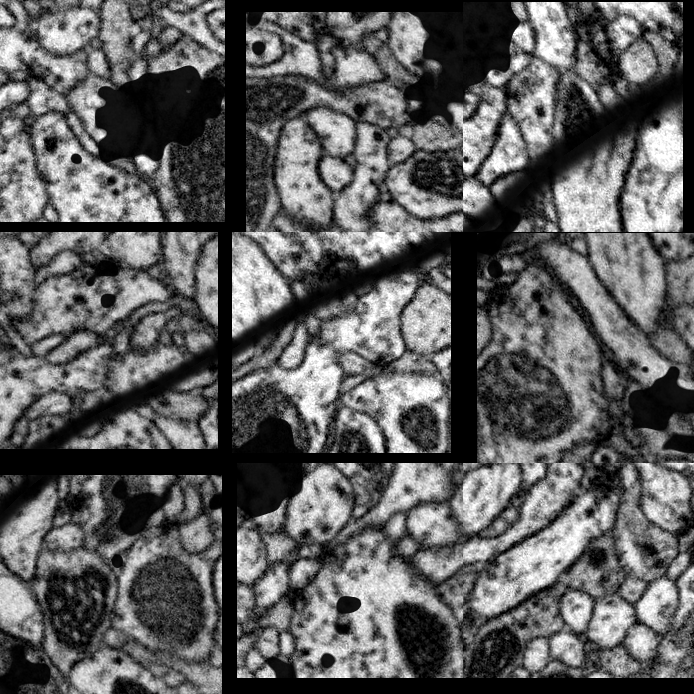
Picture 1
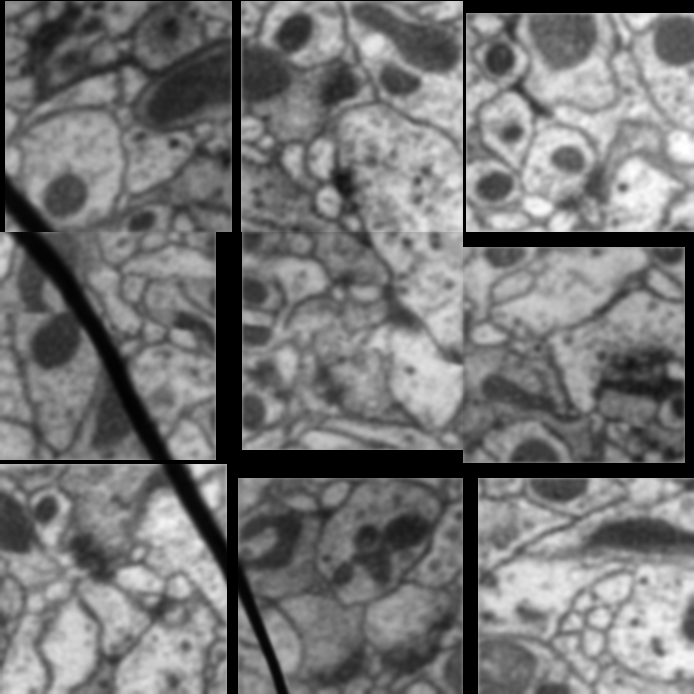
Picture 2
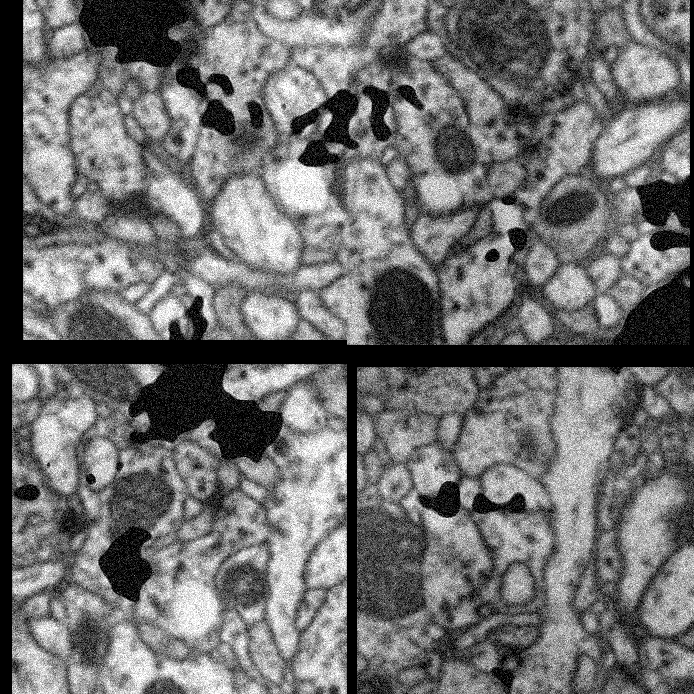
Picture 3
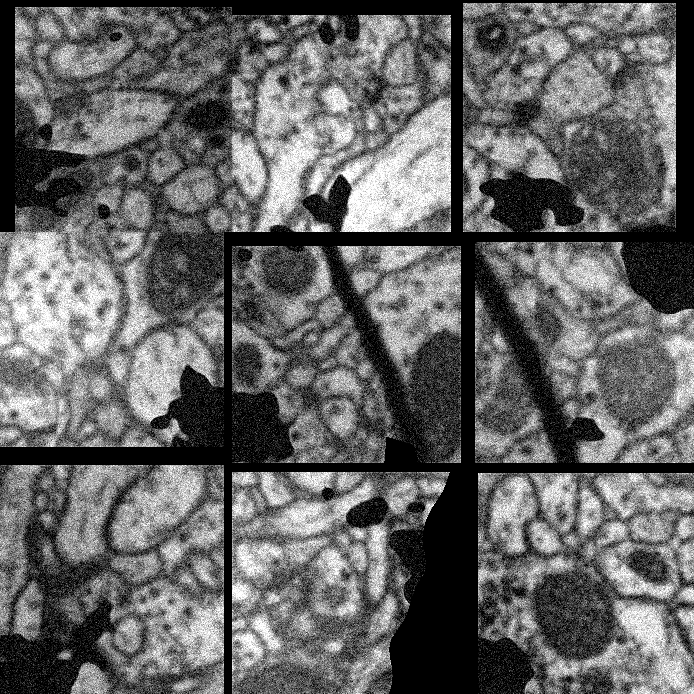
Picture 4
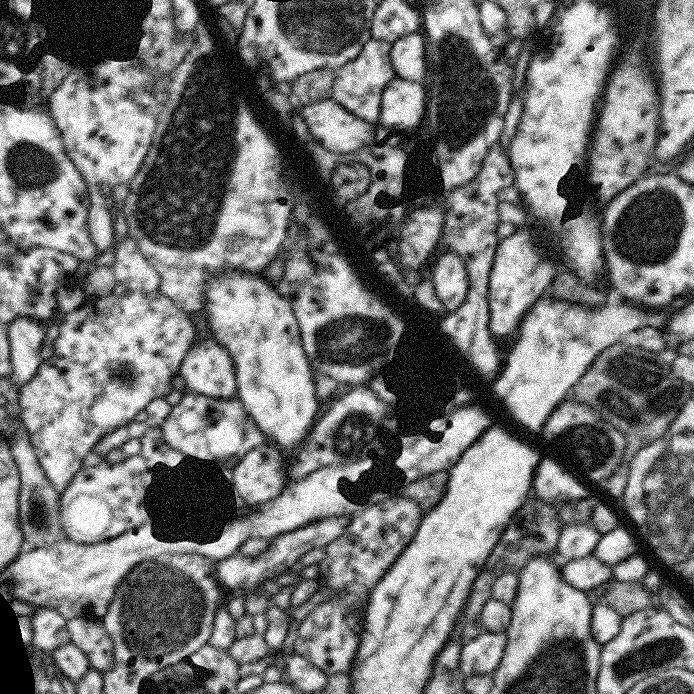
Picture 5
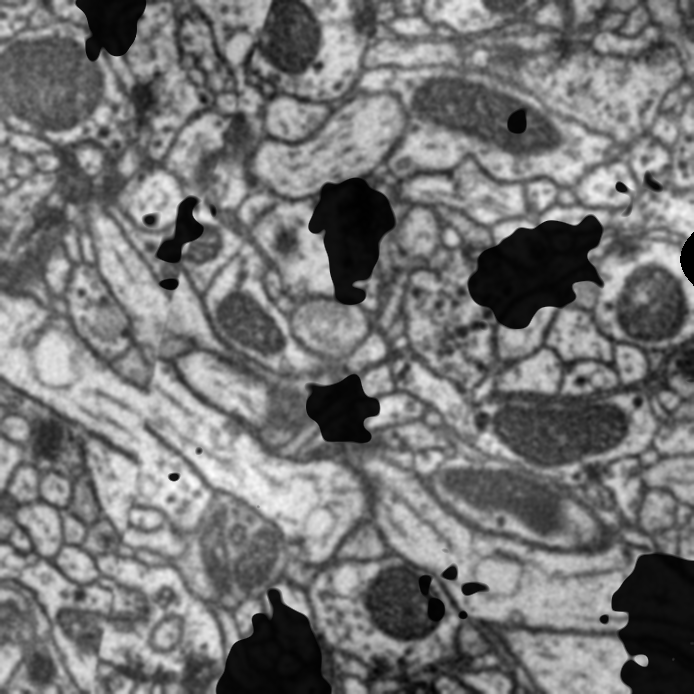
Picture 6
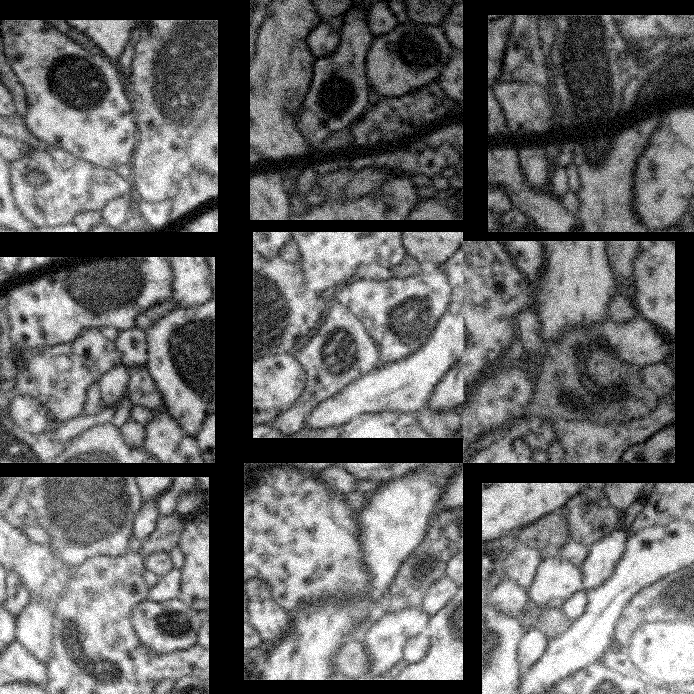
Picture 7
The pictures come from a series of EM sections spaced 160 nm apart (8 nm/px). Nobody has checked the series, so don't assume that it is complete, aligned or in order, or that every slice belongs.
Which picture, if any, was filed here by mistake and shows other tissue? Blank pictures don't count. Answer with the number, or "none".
2

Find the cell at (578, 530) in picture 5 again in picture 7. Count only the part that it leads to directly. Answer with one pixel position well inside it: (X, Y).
(522, 567)

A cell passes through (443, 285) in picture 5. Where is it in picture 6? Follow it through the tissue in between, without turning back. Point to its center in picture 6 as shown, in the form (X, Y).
(394, 408)

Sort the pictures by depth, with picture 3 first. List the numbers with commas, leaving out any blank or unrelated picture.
3, 4, 1, 7, 6, 5

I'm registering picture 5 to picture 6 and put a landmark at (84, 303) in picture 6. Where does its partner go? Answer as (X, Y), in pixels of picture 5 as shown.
(381, 542)

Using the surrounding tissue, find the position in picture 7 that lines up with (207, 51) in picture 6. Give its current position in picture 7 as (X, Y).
(73, 350)

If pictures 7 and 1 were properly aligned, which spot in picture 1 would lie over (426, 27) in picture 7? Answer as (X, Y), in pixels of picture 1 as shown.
(442, 155)

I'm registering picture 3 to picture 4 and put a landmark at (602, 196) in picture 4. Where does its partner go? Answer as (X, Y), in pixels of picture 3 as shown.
(499, 67)

